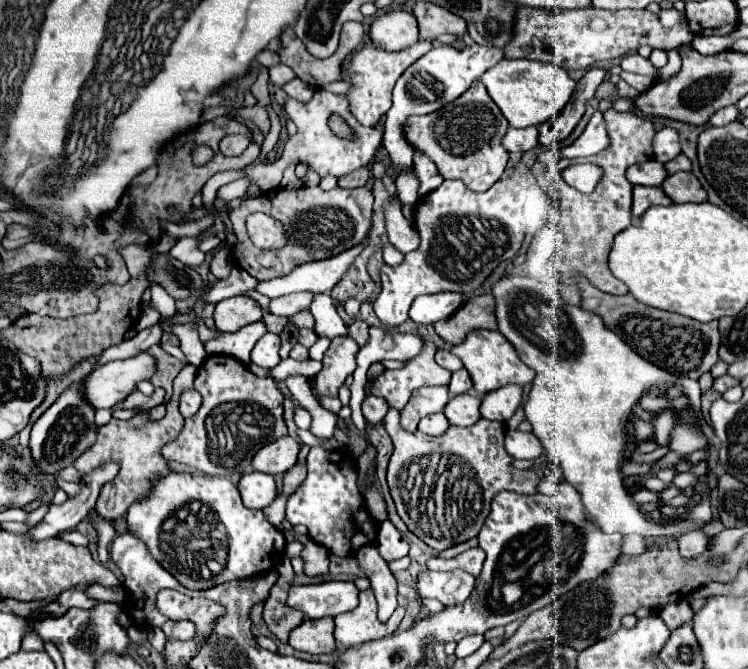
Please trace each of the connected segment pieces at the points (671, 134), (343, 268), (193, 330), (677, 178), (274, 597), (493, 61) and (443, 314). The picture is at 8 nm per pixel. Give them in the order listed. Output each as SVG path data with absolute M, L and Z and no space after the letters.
M663 127L653 139L653 153L655 153L655 159L661 163L667 163L673 157L677 157L681 153L677 131L671 127Z
M367 241L361 247L357 245L357 249L349 249L345 253L339 253L337 257L331 257L329 261L311 261L309 265L299 265L297 269L293 269L293 273L285 277L257 283L255 289L261 295L267 295L269 299L297 293L297 291L309 291L313 295L329 293L339 283L339 279L347 273L353 259L363 251L365 245Z
M173 323L173 333L179 337L179 347L187 359L189 365L193 367L201 367L207 359L207 353L203 349L203 343L199 341L199 335L197 335L197 327L195 325L175 325Z
M693 173L669 175L661 189L673 199L673 203L703 203L707 201L707 191Z
M285 555L281 559L281 563L277 565L279 571L279 579L277 583L271 587L269 597L265 599L265 607L263 607L263 621L267 623L269 631L281 641L287 643L289 633L303 623L305 615L301 611L295 609L285 609L285 597L289 591L289 585L293 583L293 567L289 565L289 557Z
M439 45L425 53L419 61L415 61L407 71L399 77L393 89L393 107L387 111L385 119L385 137L383 137L383 147L389 151L391 157L391 171L393 175L401 175L413 167L413 149L411 147L401 147L403 133L401 125L405 123L405 117L409 115L425 115L441 109L449 101L457 99L463 95L473 81L481 79L481 75L497 65L503 59L503 49L497 47L485 47L485 45L471 45L463 49L455 49L451 45Z
M437 293L437 295L419 295L411 309L409 309L409 319L421 325L437 323L441 319L451 317L463 303L463 293Z

